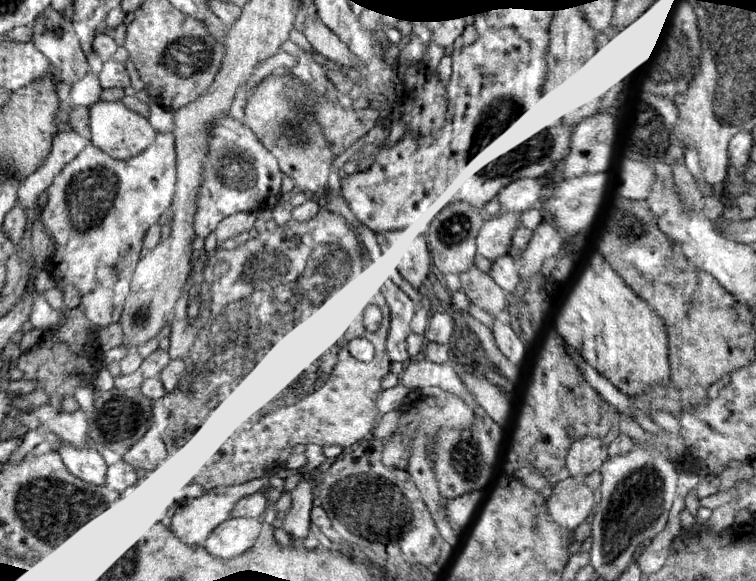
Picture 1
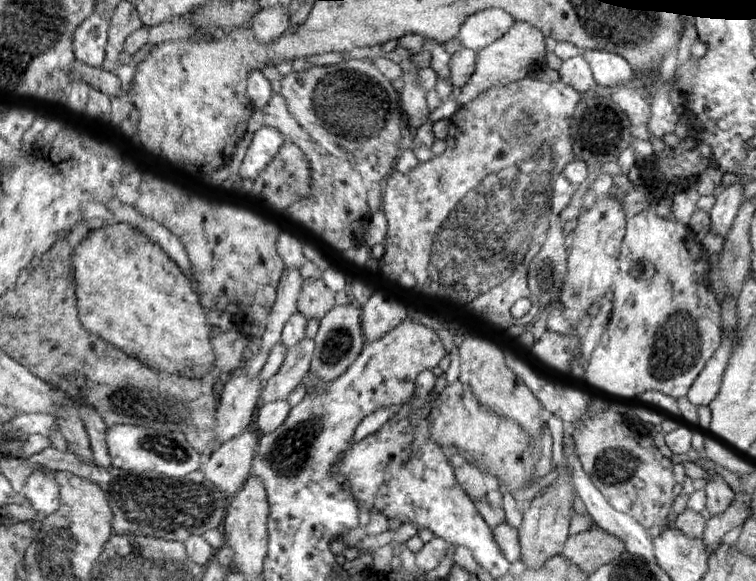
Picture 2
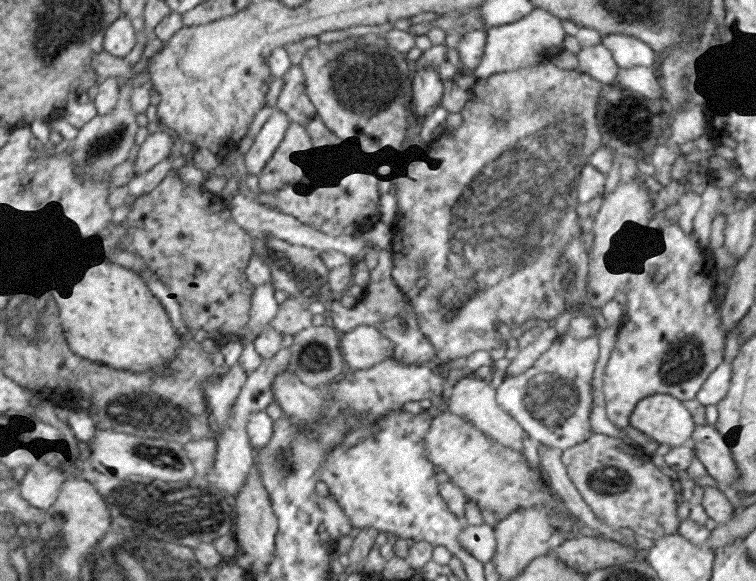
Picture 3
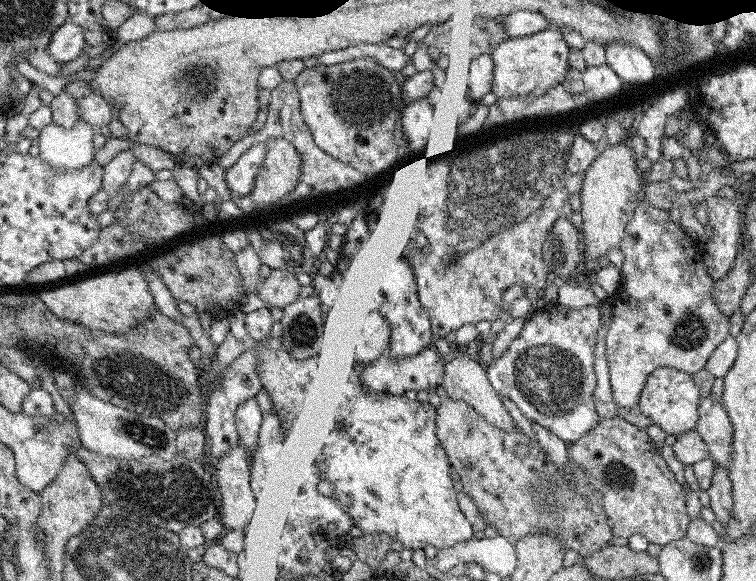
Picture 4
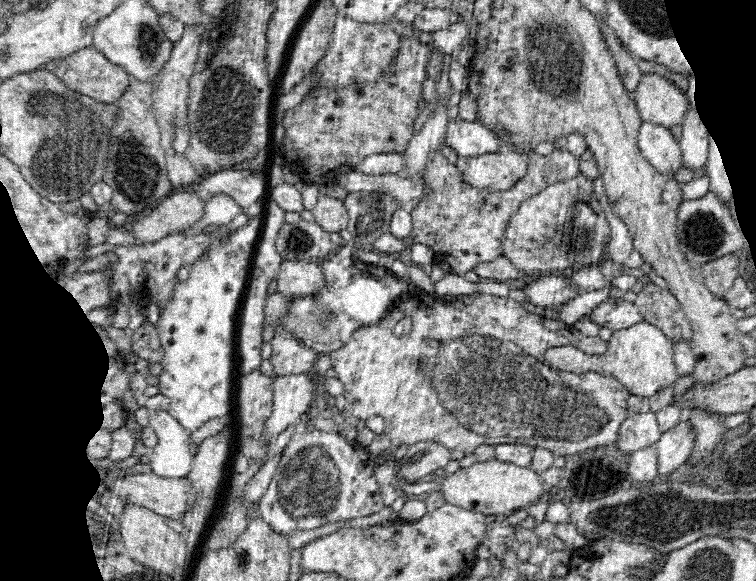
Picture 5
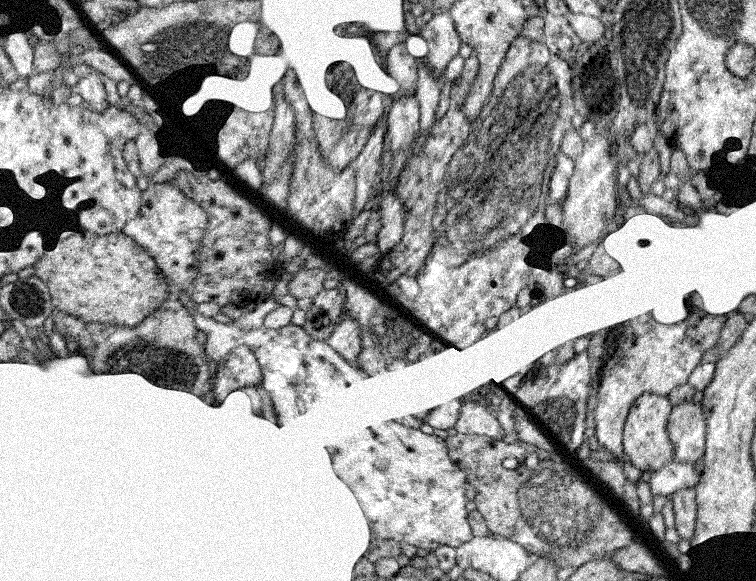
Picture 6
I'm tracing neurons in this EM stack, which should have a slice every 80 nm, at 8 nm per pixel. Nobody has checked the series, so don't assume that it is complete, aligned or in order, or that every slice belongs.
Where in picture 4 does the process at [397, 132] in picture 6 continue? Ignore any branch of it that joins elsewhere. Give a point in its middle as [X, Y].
[420, 122]

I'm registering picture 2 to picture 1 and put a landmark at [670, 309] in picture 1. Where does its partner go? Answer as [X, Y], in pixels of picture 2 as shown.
[77, 334]

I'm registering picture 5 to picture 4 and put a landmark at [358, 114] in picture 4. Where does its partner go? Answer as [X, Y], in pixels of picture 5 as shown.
[559, 238]

